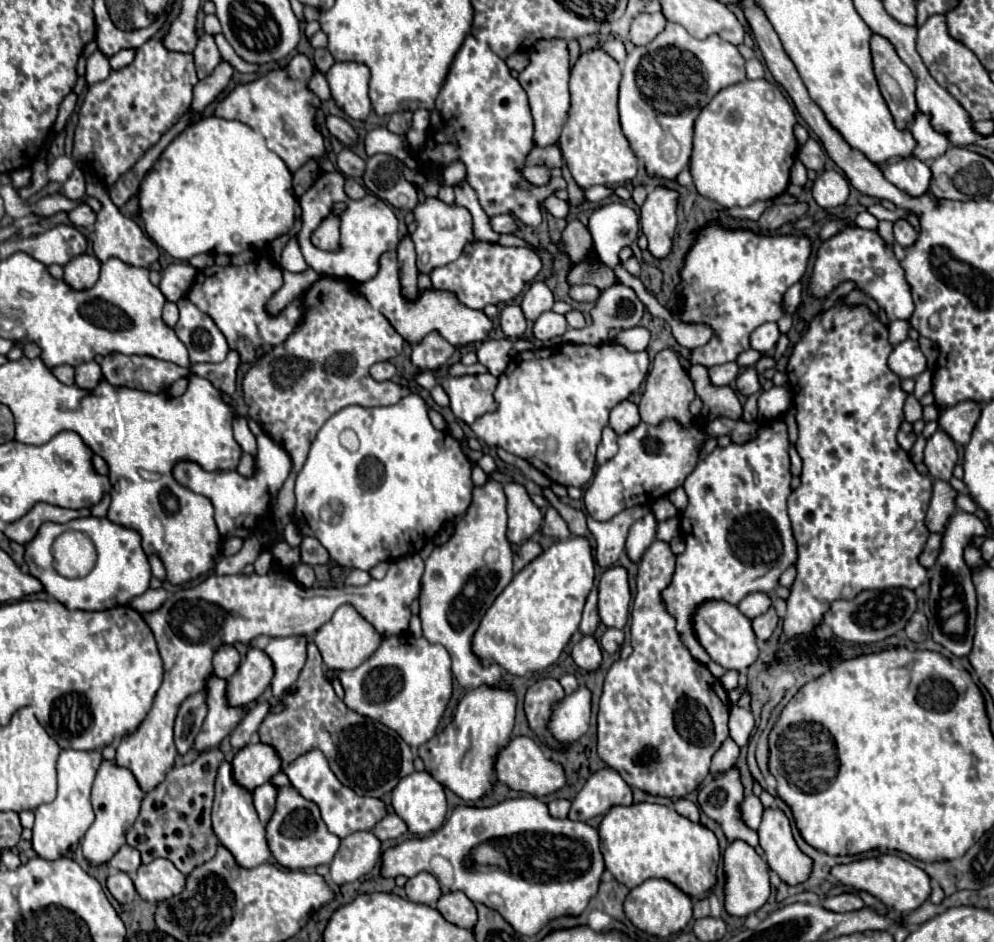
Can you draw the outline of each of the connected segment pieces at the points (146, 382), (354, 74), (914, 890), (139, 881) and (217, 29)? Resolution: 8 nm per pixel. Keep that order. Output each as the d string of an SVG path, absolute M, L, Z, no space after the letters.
M121 353L107 355L105 361L101 363L101 369L103 369L103 377L111 385L117 387L125 385L151 393L171 387L173 381L189 373L189 369L177 367L175 363L169 361L161 361L155 357L121 355Z
M355 61L335 63L327 71L327 83L331 87L331 95L335 103L351 117L351 119L367 119L371 111L369 99L369 67Z
M879 855L879 857L867 857L867 859L853 861L853 863L845 863L845 865L835 865L831 869L831 875L843 885L871 893L873 897L883 901L885 907L901 911L901 913L915 911L923 901L927 901L931 893L929 875L923 869L915 867L913 863L897 855Z
M153 859L147 865L141 865L133 877L135 889L141 899L157 903L169 899L183 891L185 875L175 869L175 865L167 859Z
M215 14L206 15L203 21L203 28L210 35L217 35L221 32L221 24Z

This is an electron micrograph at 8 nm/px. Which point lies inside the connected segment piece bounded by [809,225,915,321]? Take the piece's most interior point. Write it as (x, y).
(854, 253)

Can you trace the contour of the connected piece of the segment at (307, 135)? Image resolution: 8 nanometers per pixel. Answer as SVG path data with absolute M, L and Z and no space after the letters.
M297 53L285 67L273 69L263 77L237 85L219 105L215 107L215 115L223 119L237 119L251 129L259 131L271 151L275 151L289 171L297 171L309 159L317 159L325 155L325 141L315 123L315 111L321 107L321 99L309 89L309 81L315 73L313 61Z

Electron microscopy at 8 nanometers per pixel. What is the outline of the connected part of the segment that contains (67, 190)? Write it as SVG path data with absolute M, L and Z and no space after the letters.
M79 169L73 171L73 175L69 177L67 183L63 183L63 195L69 197L71 201L79 201L85 195L85 179L83 173Z

